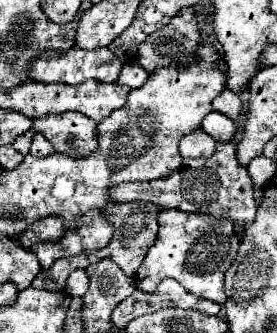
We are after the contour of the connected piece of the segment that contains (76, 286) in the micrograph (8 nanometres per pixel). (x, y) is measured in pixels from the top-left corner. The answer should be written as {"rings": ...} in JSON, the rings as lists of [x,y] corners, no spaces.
{"rings":[[[75,269],[67,279],[65,291],[69,291],[73,297],[83,297],[87,293],[87,287],[89,287],[89,277],[85,269]]]}

